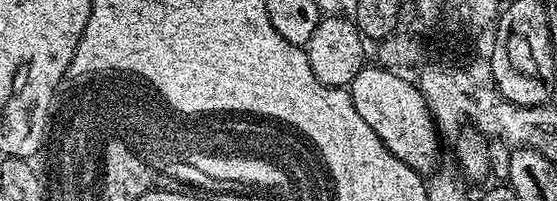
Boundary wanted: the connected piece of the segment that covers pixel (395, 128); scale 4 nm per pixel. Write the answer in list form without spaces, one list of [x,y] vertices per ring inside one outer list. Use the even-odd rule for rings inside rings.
[[[365,64],[358,76],[354,76],[350,87],[354,108],[358,108],[358,116],[378,132],[378,140],[382,140],[398,160],[417,170],[421,176],[428,176],[437,169],[441,135],[417,83],[407,82],[400,74],[403,73],[385,69],[379,64]]]

